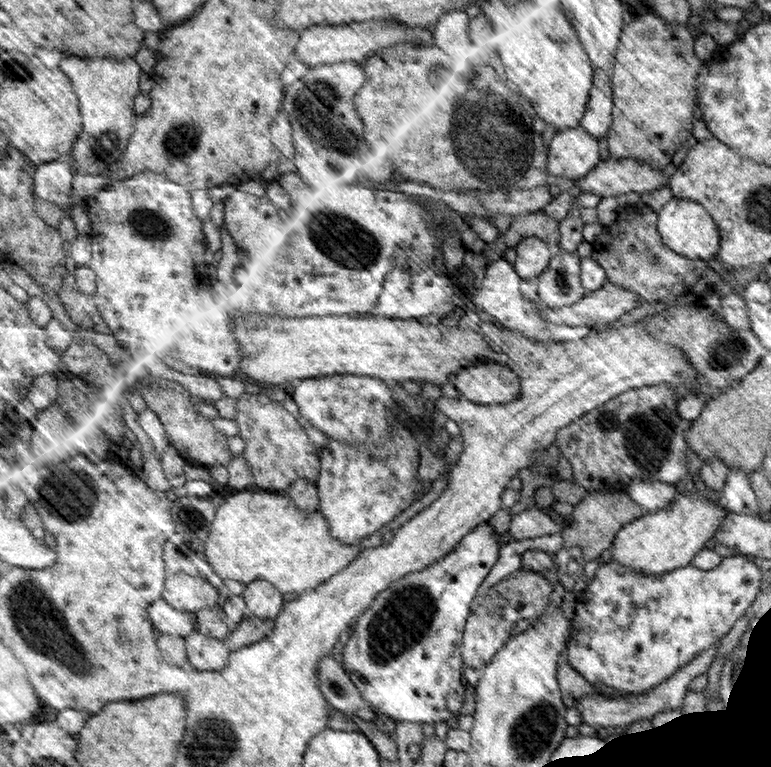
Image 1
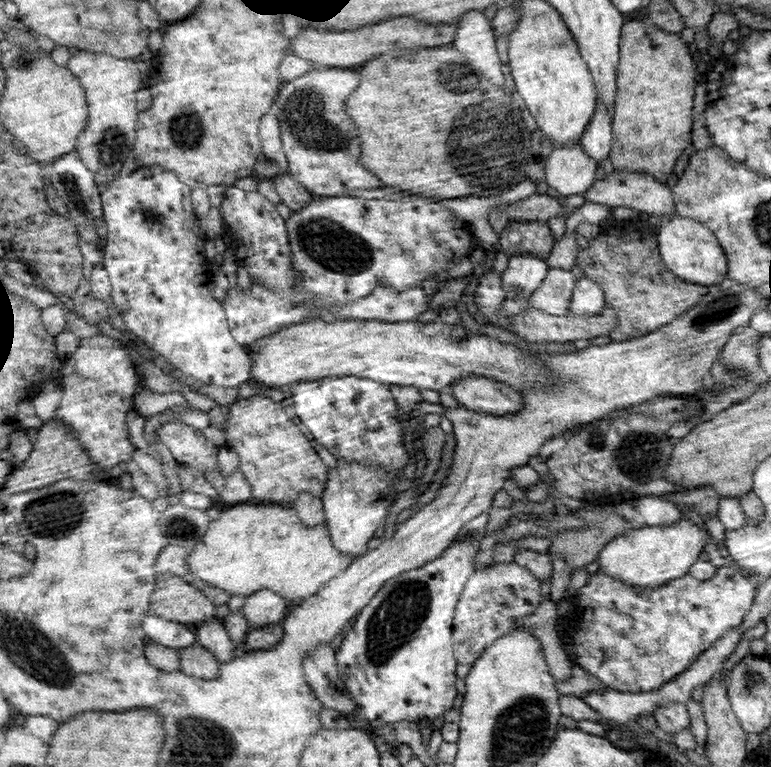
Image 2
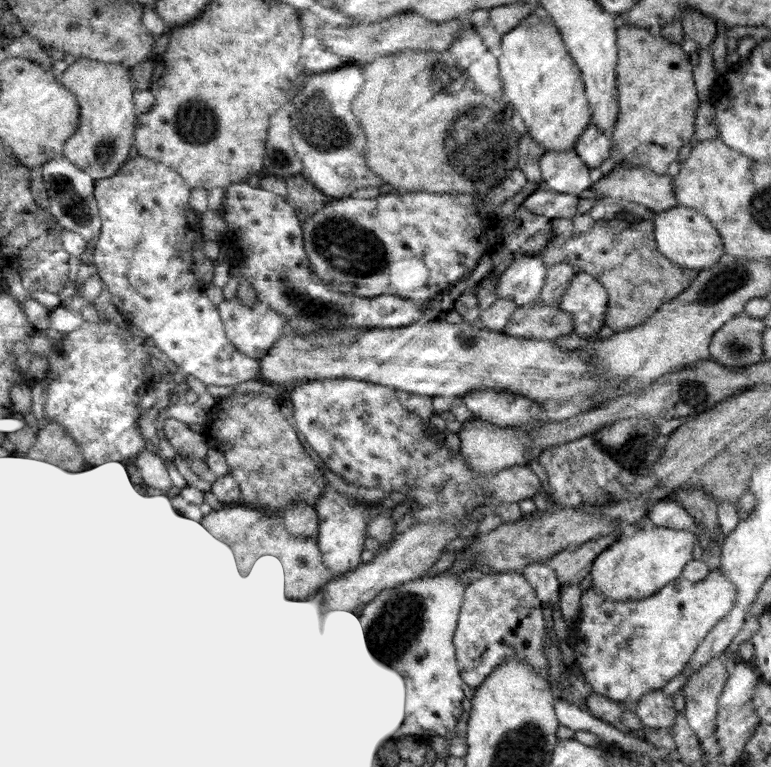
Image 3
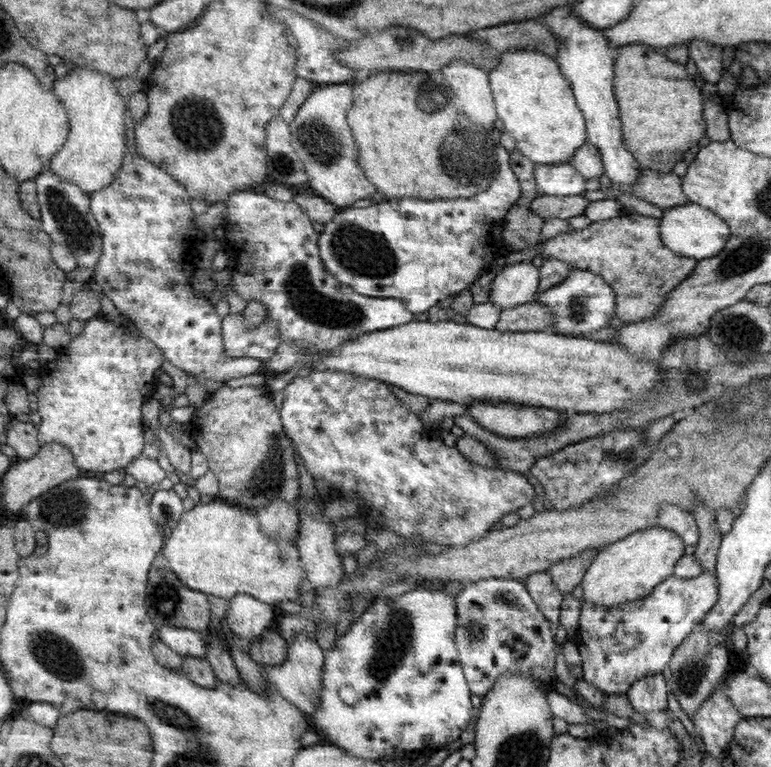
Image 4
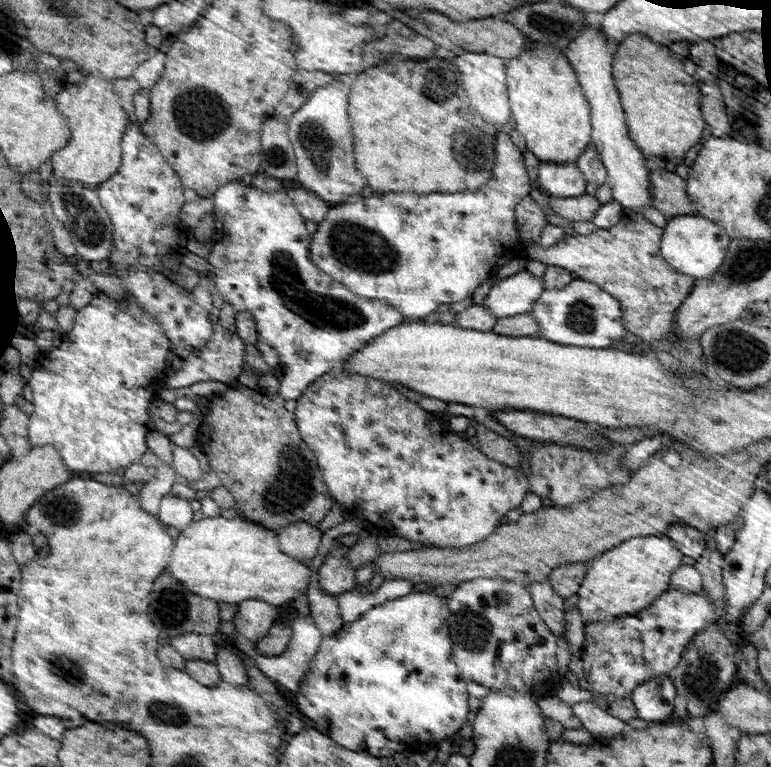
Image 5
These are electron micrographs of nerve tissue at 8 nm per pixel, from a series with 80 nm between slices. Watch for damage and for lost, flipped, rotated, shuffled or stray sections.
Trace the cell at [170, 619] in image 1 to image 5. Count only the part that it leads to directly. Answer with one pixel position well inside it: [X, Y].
[194, 646]

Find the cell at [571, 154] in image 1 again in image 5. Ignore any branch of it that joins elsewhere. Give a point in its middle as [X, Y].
[559, 180]

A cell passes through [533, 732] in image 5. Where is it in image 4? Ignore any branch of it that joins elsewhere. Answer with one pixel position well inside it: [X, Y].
[514, 728]

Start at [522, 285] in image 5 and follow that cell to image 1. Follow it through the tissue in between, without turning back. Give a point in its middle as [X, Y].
[534, 256]

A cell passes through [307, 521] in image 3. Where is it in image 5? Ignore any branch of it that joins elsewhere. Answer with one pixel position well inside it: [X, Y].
[302, 540]

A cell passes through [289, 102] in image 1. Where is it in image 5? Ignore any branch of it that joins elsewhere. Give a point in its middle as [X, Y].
[321, 134]

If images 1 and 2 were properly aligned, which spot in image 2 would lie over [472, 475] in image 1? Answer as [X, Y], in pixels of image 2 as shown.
[465, 474]

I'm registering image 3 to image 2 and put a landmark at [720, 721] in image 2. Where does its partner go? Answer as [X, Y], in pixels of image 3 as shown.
[706, 725]

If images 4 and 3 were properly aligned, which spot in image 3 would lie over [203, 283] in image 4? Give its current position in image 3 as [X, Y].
[196, 273]

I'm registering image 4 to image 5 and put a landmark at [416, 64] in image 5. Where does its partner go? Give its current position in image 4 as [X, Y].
[406, 79]

